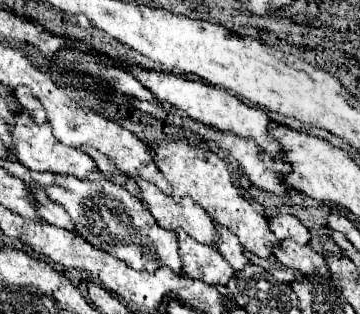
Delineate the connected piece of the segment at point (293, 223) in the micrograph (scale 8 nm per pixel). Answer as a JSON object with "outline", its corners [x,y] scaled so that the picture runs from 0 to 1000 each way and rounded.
{"outline":[[[769,682],[747,694],[747,732],[775,758],[808,758],[825,777],[858,777],[858,732],[808,682]]]}

